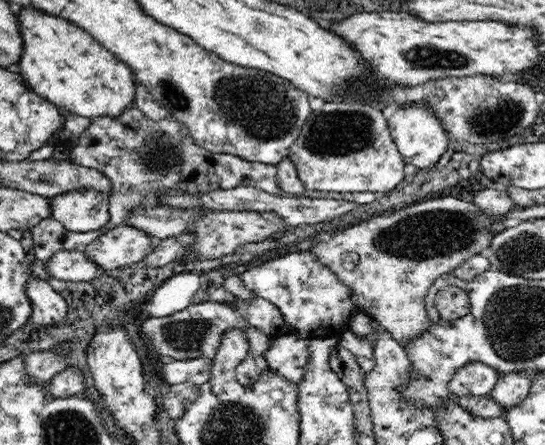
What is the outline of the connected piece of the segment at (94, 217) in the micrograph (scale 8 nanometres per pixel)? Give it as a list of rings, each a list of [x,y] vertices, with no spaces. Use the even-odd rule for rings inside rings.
[[[75,191],[51,198],[57,219],[68,231],[76,233],[97,232],[111,222],[108,196],[98,191]]]

